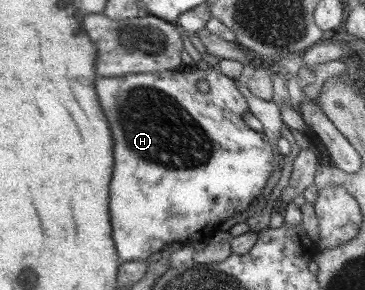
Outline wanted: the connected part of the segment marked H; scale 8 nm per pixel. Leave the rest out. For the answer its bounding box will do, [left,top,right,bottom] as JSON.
[95,67,276,263]

